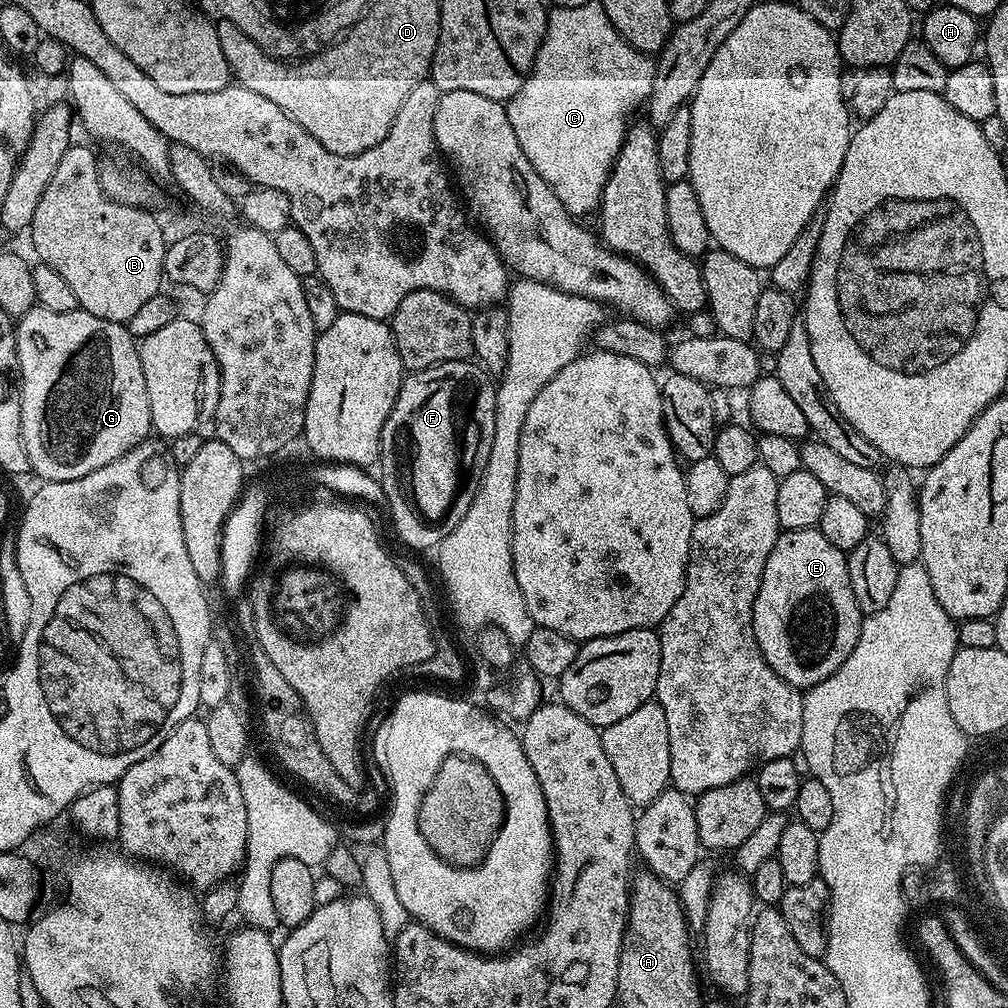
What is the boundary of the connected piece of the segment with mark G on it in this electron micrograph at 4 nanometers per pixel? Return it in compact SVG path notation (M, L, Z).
M37 306L19 317L16 353L20 363L20 433L29 469L36 471L41 481L77 480L94 470L102 470L102 466L110 466L110 462L149 439L153 426L146 374L142 374L137 337L131 336L124 324L103 320L83 310L59 312Z

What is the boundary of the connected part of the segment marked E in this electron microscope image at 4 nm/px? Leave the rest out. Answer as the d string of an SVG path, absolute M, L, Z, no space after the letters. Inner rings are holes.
M819 527L781 531L778 542L774 542L774 550L770 550L770 558L766 558L766 570L762 574L758 598L754 598L754 618L752 621L754 622L756 641L766 658L766 662L774 670L774 674L778 674L778 678L785 680L791 688L807 690L818 682L830 678L830 674L834 674L838 670L838 666L842 666L842 662L846 662L846 658L850 658L850 654L860 637L862 623L862 613L854 598L854 586L850 586L847 555L842 550L838 550L838 546L834 546L834 542L830 542L830 538L826 538L826 534L822 534Z

